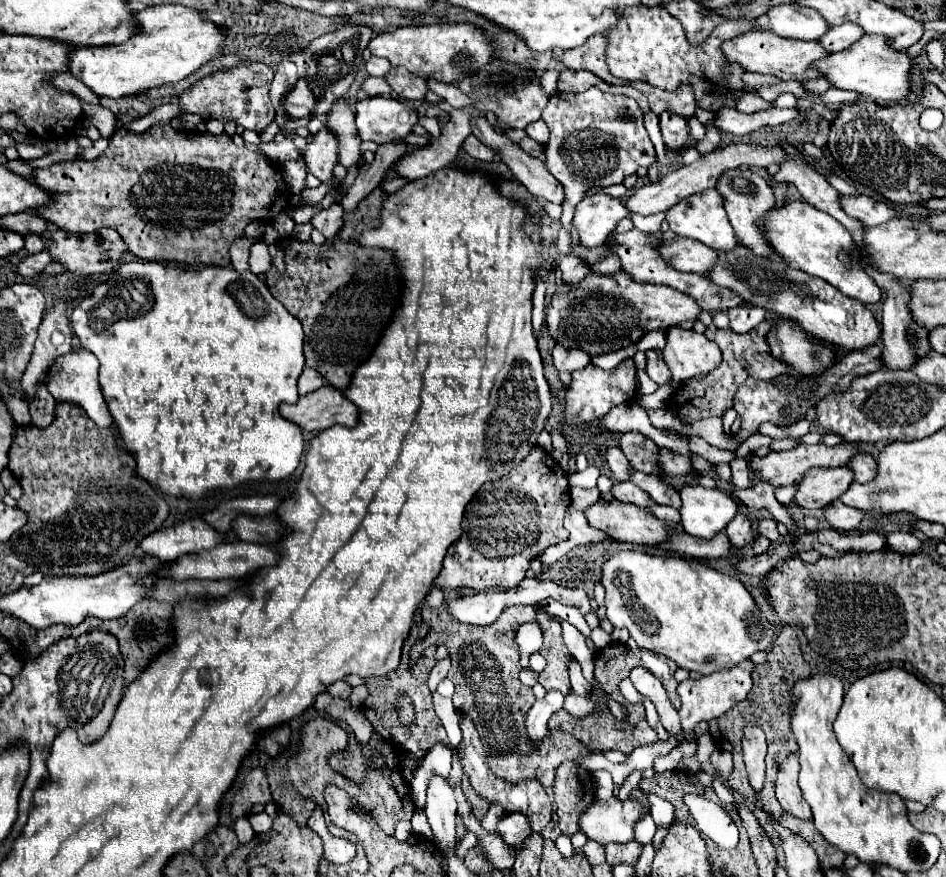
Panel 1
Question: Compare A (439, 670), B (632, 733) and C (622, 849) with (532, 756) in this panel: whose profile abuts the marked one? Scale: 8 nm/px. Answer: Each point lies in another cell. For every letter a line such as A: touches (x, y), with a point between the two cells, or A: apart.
A: touches (450, 665)
B: touches (574, 738)
C: apart

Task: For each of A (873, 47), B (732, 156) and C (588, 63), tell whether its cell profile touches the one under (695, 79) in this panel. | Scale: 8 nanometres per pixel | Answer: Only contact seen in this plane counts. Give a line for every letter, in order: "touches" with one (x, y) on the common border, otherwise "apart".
A: apart
B: apart
C: touches (607, 64)

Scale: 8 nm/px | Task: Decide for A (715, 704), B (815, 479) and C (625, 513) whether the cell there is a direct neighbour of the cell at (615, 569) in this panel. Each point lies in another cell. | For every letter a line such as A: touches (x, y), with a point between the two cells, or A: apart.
A: touches (726, 667)
B: apart
C: touches (639, 546)

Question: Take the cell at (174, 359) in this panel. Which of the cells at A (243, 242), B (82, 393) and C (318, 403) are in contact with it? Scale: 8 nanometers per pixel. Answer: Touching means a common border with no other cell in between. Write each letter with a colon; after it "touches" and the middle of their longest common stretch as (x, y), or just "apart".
A: touches (237, 270)
B: touches (98, 367)
C: touches (287, 418)

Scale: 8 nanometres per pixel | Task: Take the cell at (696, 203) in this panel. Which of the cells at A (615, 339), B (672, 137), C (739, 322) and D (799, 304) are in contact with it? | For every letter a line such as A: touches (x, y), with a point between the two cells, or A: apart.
A: apart
B: apart
C: apart
D: touches (730, 249)

